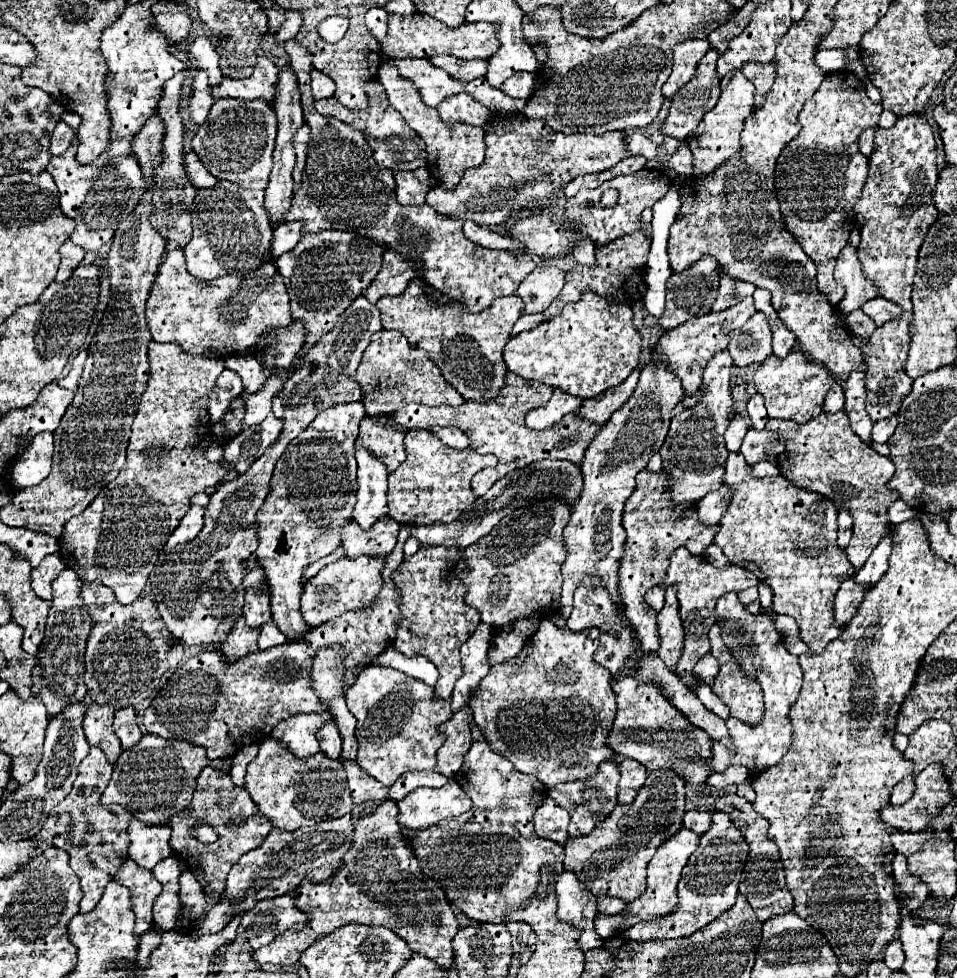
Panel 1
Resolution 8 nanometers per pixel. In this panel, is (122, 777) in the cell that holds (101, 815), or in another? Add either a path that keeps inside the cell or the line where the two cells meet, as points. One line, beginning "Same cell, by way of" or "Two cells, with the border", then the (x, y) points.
Two cells, with the border (113, 765), (113, 773), (111, 780), (109, 780), (109, 785), (100, 797), (101, 804), (121, 804), (132, 815)

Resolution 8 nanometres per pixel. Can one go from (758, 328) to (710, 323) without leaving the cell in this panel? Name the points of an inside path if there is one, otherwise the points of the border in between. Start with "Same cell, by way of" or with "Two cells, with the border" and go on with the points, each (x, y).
Two cells, with the border (726, 351), (728, 348), (728, 336), (724, 335), (724, 329), (734, 330), (741, 328), (756, 311)

